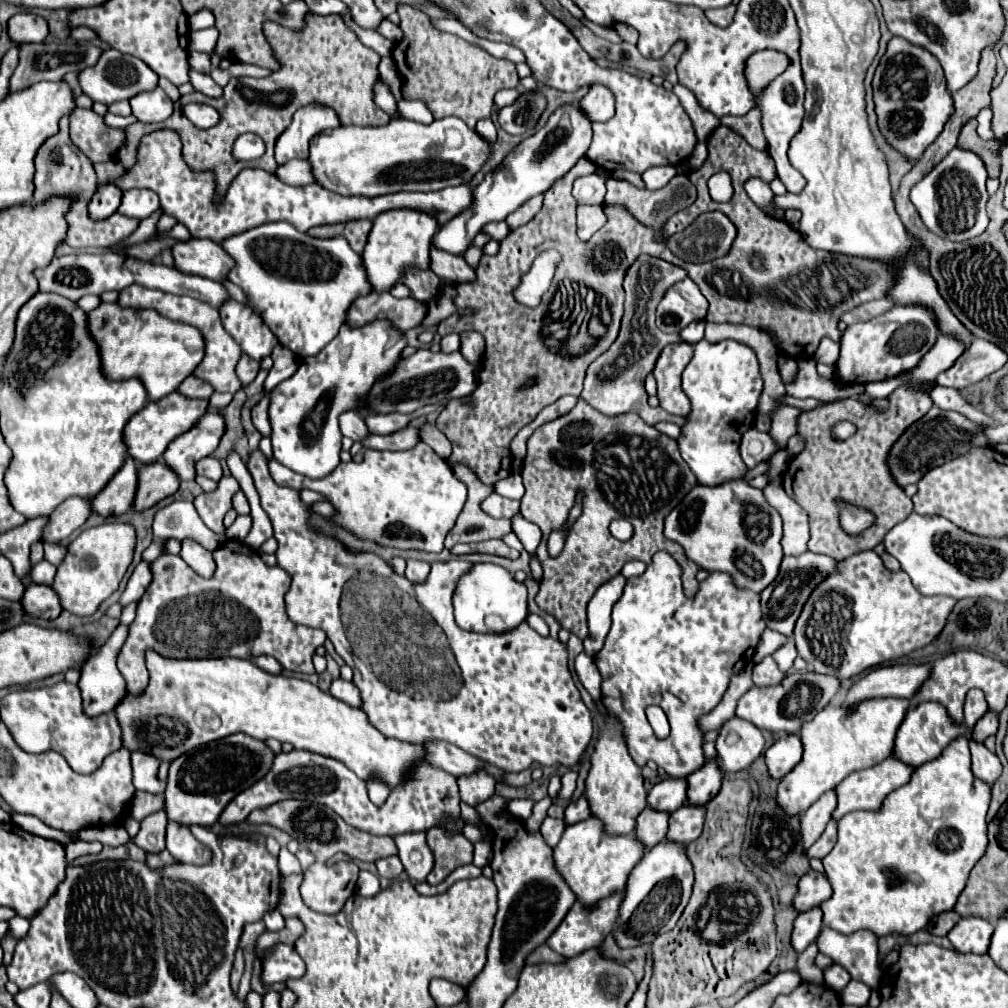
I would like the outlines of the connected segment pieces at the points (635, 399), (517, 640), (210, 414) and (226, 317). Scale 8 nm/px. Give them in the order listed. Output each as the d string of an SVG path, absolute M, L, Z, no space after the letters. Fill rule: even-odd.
M638 256L636 262L628 268L626 280L624 280L624 318L622 318L622 328L616 338L616 342L588 366L586 372L586 382L584 382L584 400L600 410L602 414L614 416L620 412L638 412L644 422L656 424L656 422L676 422L682 426L686 420L682 416L672 416L662 408L650 408L648 406L648 394L644 390L644 378L654 370L654 364L660 356L660 352L672 344L680 342L678 334L664 334L662 330L656 328L654 320L654 310L668 290L668 286L676 284L678 280L684 280L688 274L674 264L668 264L666 260L652 258L652 256Z
M260 450L250 452L246 466L254 478L262 508L274 526L274 538L278 540L278 566L292 576L292 586L284 598L286 614L294 624L322 628L328 634L336 654L352 668L354 684L362 698L360 708L378 732L412 744L424 744L438 738L456 744L464 752L504 772L522 772L530 768L532 762L542 766L564 764L570 768L578 764L592 738L590 710L582 702L572 680L566 646L560 640L550 636L544 638L528 624L520 624L518 628L502 634L478 634L458 628L452 608L452 590L456 588L456 578L472 566L470 562L432 562L432 570L424 582L410 582L406 576L396 574L380 556L352 552L340 540L318 532L310 524L312 508L300 500L298 490L282 488L272 480L268 460Z
M210 408L188 432L178 436L168 446L164 460L168 462L168 466L172 466L172 470L176 470L180 480L194 480L194 462L210 456L218 448L224 430L224 414L218 408Z
M232 300L228 306L224 306L224 310L220 310L220 316L226 332L236 340L242 352L258 362L272 354L272 348L278 344L278 340L264 320L250 308L244 308Z

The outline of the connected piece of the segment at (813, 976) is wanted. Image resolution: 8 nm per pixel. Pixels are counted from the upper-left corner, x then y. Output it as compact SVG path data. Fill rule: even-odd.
M812 942L812 944L798 956L798 966L796 966L796 970L798 970L798 974L800 974L802 978L810 978L810 980L814 980L814 982L822 982L822 980L824 980L824 978L822 978L822 970L814 966L816 954L818 954L818 946L816 946L816 942Z

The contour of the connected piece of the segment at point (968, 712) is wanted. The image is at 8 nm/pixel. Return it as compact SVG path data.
M974 688L966 694L966 704L964 704L964 724L966 726L974 726L978 722L978 718L984 716L984 712L988 710L988 702L984 698L984 692Z

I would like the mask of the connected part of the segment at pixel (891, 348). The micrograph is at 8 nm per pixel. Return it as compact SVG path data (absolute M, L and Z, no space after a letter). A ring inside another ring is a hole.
M922 304L894 306L878 318L852 324L842 336L840 360L836 364L838 380L846 384L868 384L900 376L900 372L910 372L934 346L938 334L938 320L934 312Z

